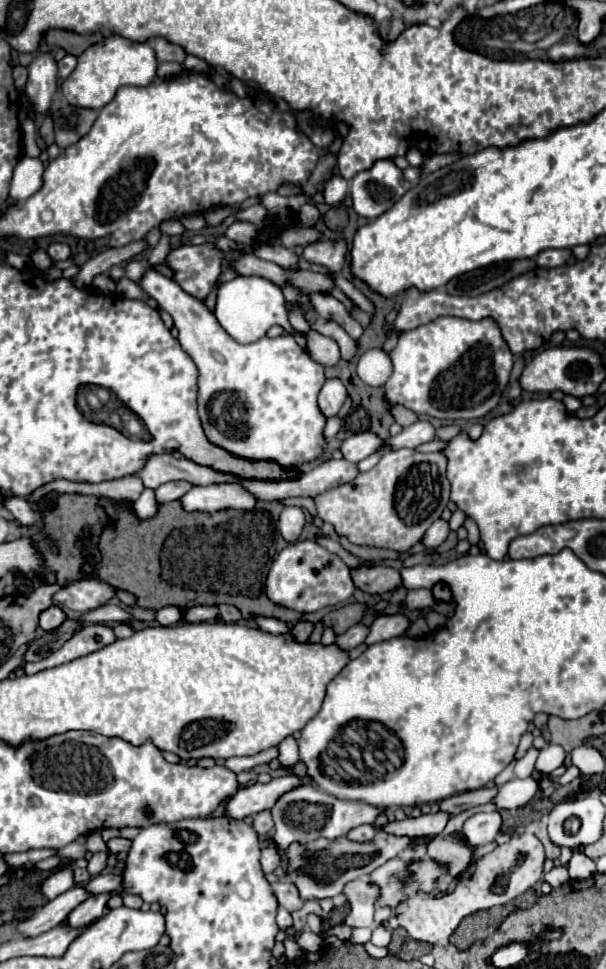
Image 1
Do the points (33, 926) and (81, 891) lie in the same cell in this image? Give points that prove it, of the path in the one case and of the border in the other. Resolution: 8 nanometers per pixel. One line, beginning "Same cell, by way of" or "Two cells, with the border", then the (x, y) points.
Same cell, by way of (57, 907)

